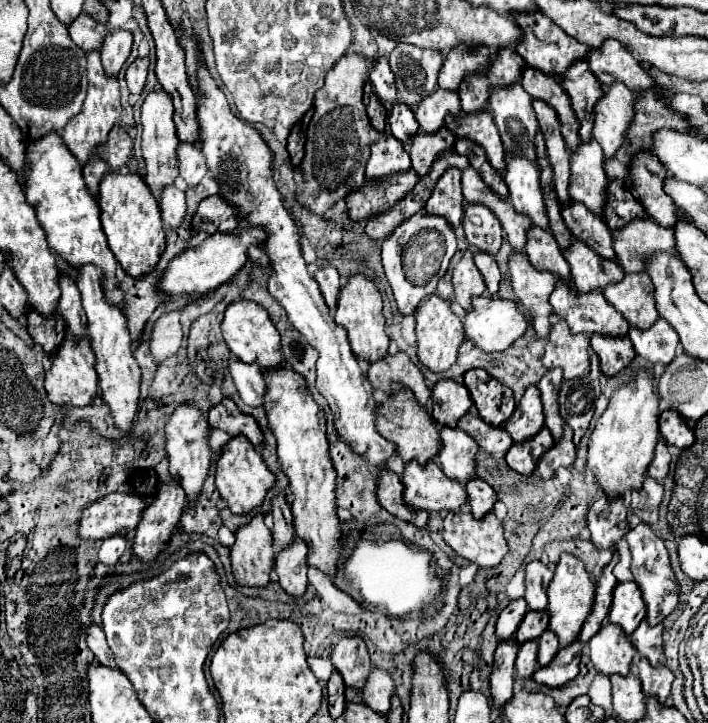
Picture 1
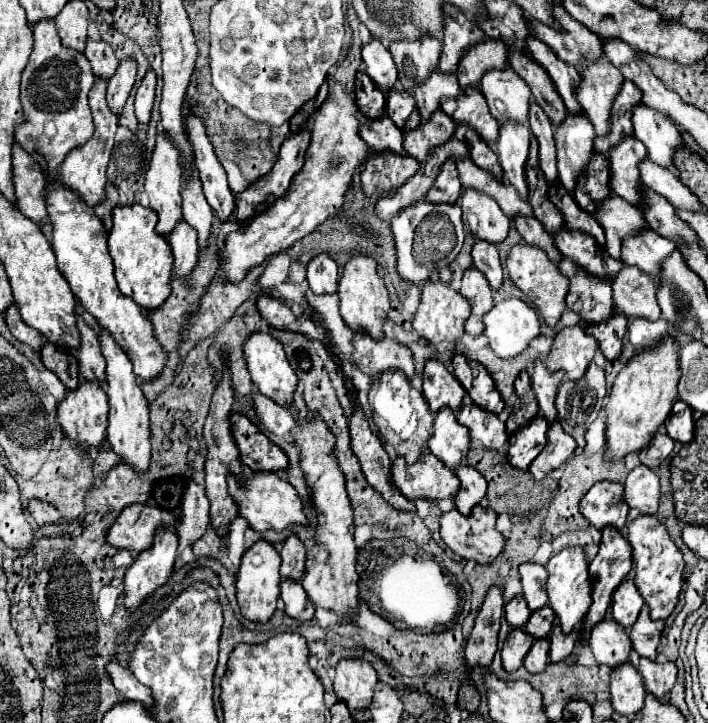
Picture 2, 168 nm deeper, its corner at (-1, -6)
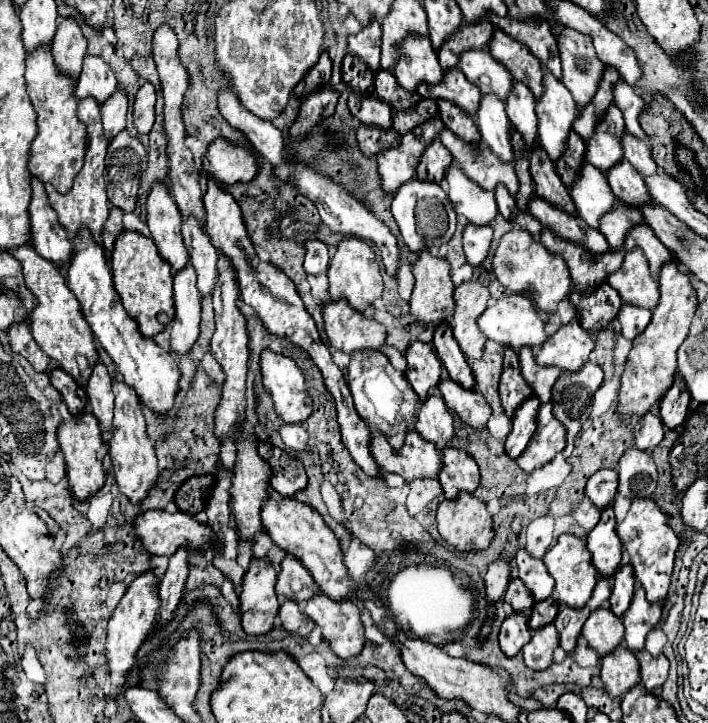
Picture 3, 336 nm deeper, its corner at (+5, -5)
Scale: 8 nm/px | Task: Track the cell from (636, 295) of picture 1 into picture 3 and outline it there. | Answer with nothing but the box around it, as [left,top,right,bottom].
[607,250,659,310]

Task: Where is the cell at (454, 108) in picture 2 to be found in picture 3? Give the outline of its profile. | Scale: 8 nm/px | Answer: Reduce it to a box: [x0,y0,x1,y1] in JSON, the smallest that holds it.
[419,68,481,118]

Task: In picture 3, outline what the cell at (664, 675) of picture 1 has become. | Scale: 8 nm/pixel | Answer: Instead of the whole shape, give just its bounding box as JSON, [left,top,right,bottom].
[633,650,669,692]

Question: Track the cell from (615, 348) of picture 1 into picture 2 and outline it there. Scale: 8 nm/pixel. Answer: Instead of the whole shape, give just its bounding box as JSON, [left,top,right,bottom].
[585,311,627,359]

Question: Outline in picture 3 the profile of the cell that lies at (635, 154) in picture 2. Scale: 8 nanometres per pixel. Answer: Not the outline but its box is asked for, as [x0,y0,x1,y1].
[585,104,625,174]

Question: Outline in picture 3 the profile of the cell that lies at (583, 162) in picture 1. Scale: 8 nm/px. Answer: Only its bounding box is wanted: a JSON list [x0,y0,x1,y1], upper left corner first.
[535,70,581,162]

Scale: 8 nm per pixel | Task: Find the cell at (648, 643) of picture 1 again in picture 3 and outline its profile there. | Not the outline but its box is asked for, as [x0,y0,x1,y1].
[623,588,661,652]

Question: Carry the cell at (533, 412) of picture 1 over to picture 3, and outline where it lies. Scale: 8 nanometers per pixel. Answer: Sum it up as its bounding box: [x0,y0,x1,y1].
[499,348,533,418]

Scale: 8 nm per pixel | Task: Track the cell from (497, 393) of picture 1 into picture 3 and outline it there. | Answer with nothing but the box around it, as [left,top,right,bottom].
[433,326,475,390]

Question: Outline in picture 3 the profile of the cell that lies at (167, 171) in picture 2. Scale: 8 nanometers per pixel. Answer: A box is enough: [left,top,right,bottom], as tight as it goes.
[147,182,189,270]

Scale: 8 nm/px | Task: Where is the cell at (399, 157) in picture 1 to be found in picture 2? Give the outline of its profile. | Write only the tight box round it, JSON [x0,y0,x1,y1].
[359,115,407,155]

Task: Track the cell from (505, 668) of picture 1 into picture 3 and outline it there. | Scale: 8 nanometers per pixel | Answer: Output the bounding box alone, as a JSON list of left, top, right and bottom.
[499,614,531,658]

